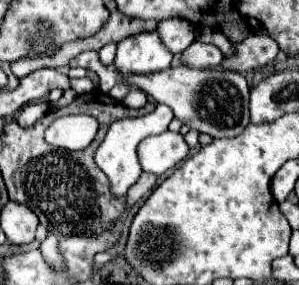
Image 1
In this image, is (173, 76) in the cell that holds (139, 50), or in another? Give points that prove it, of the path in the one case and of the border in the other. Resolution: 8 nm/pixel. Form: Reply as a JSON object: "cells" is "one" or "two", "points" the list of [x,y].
{"cells":"two","points":[[113,64],[116,66],[116,69],[120,71],[121,74],[124,75],[152,74],[156,71],[163,71],[166,70],[168,67],[171,67]]}

